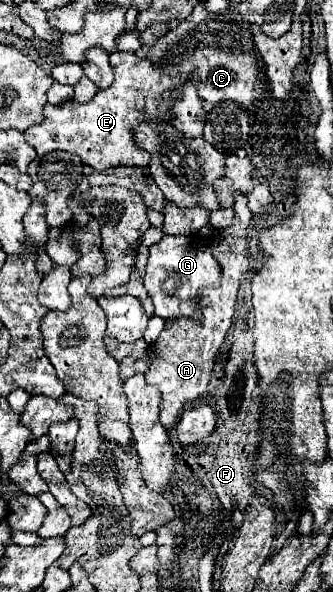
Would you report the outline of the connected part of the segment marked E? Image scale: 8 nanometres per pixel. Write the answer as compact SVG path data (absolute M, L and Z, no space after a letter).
M115 51L109 59L115 67L115 81L109 89L99 91L89 103L67 101L63 105L45 105L43 123L25 131L25 139L35 147L37 155L61 149L81 157L85 165L99 171L115 165L147 167L149 153L141 151L133 141L133 129L139 123L169 123L191 139L203 135L207 111L191 77L169 75L151 59L137 57L135 51Z

